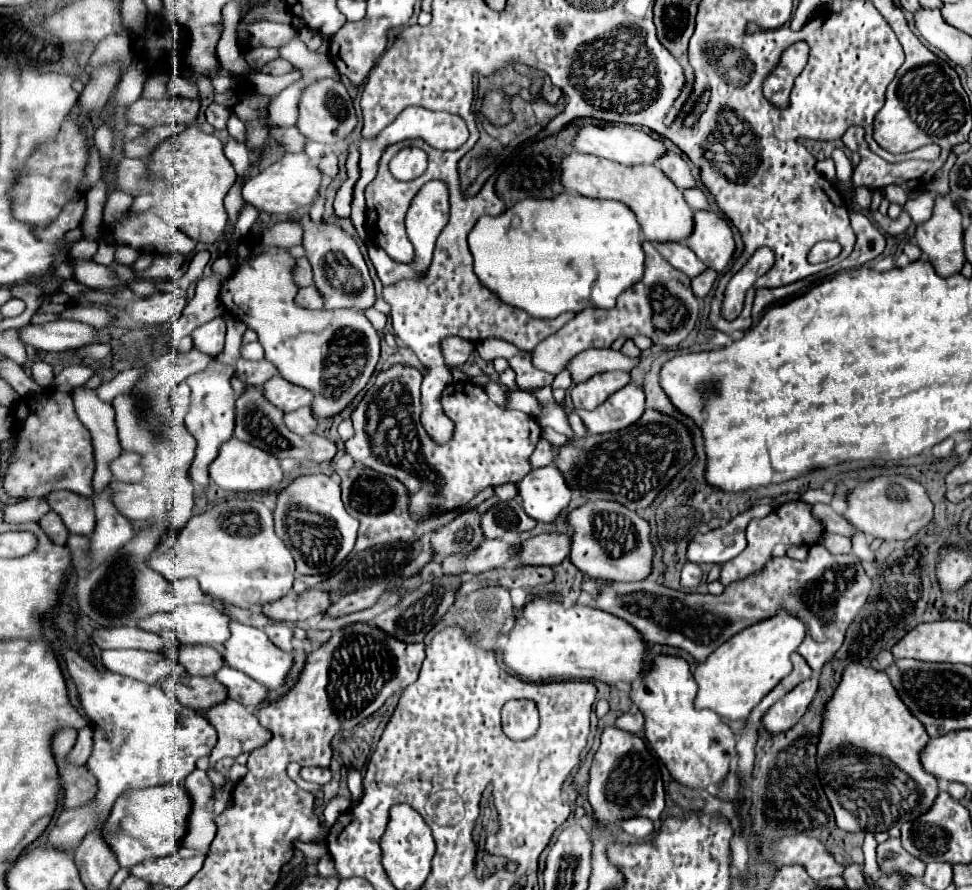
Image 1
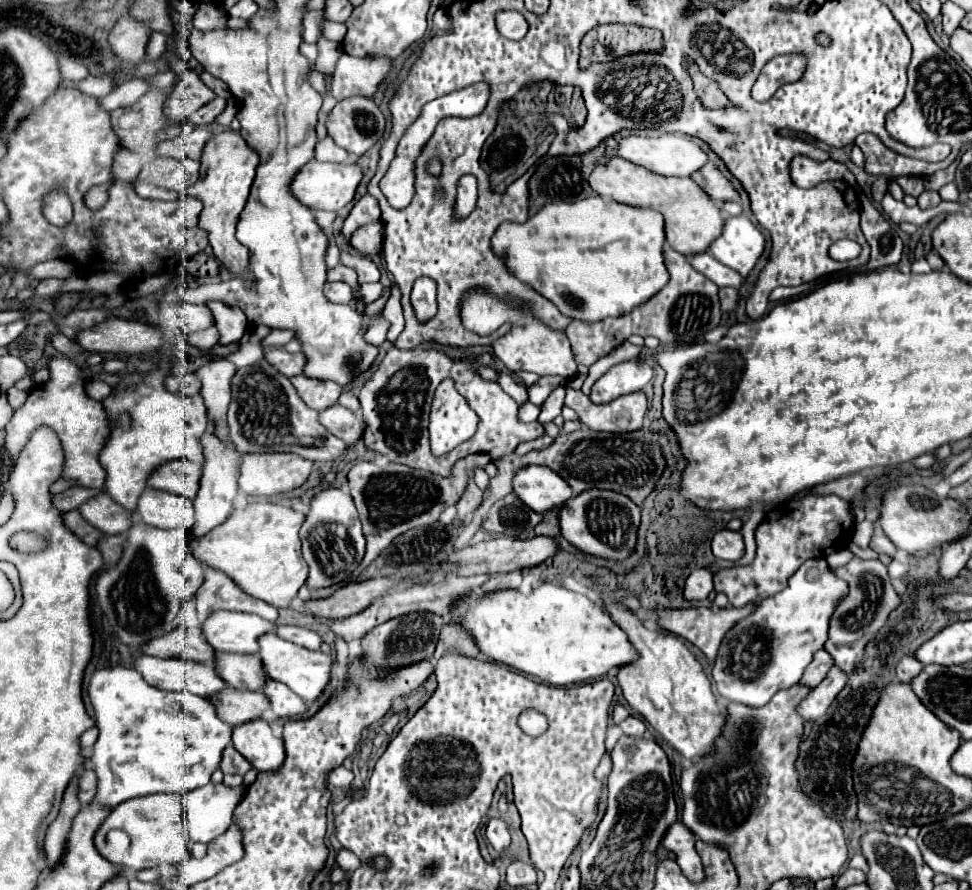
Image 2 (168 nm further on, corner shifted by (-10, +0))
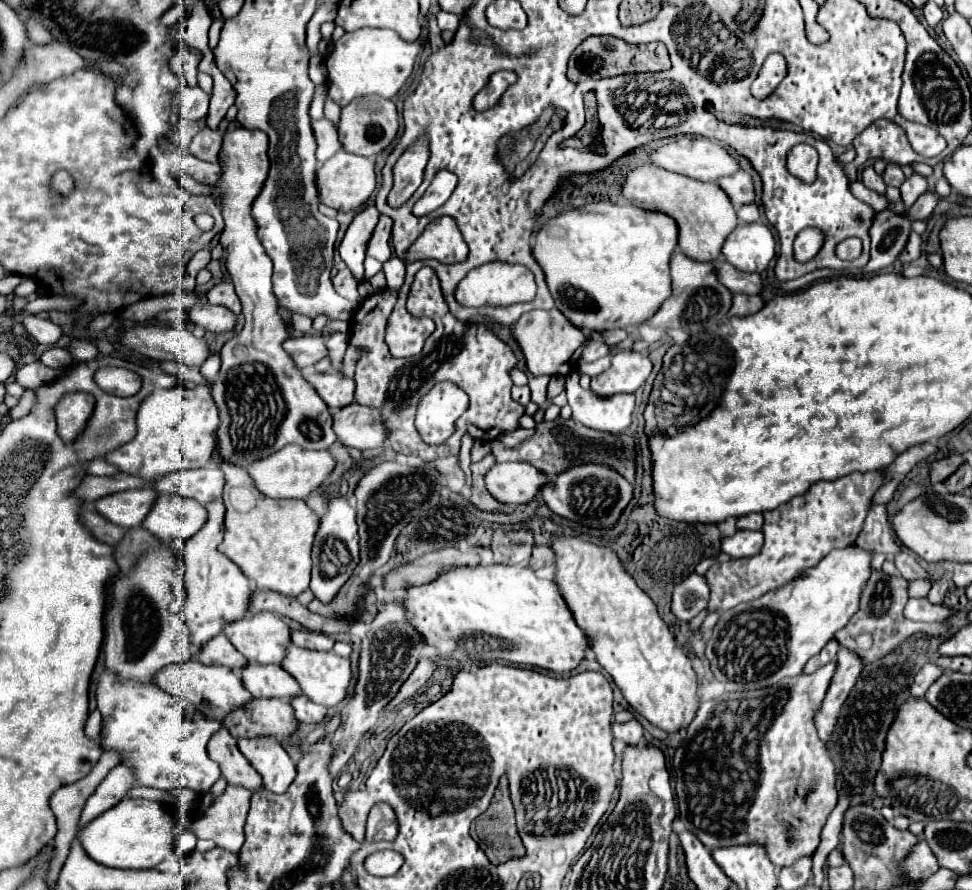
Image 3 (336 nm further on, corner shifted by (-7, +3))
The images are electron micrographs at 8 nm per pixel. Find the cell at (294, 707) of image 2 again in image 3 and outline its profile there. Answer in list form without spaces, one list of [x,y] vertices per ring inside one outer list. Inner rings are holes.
[[[305,694],[293,698],[293,700],[291,700],[291,706],[293,706],[295,716],[297,716],[299,722],[307,722],[307,724],[311,724],[311,722],[321,722],[321,720],[327,716],[327,708],[311,702]]]

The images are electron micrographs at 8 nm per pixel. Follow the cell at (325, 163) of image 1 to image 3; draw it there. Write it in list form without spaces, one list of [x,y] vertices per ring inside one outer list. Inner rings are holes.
[[[327,118],[313,120],[311,126],[313,126],[315,142],[317,142],[317,160],[325,162],[341,148],[341,144],[337,140],[337,128]]]

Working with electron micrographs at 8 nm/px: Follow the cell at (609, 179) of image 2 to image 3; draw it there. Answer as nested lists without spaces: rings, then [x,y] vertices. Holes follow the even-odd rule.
[[[645,164],[635,168],[627,182],[623,184],[623,196],[639,208],[657,210],[669,214],[679,224],[679,248],[685,256],[699,262],[713,262],[721,256],[723,242],[727,234],[735,230],[737,214],[729,196],[719,188],[719,184],[697,182],[693,178],[663,170],[655,164]]]

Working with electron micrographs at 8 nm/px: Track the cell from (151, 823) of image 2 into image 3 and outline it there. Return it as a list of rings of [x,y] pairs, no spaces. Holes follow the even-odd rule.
[[[123,798],[117,806],[93,818],[79,832],[79,842],[89,858],[107,868],[155,868],[175,852],[175,822],[159,802]]]

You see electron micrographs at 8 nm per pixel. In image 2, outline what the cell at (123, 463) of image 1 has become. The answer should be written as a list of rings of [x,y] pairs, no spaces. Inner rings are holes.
[[[180,459],[166,461],[150,473],[146,485],[160,489],[160,491],[170,491],[170,493],[178,493],[178,495],[194,499],[198,491],[200,471],[202,471],[200,463],[188,463]]]

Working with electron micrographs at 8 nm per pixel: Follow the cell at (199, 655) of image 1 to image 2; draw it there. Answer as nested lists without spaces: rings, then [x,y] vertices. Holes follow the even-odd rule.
[[[220,653],[214,659],[218,675],[222,681],[228,681],[234,689],[250,689],[256,691],[266,683],[266,675],[262,671],[262,663],[258,655],[236,655],[236,653]]]

